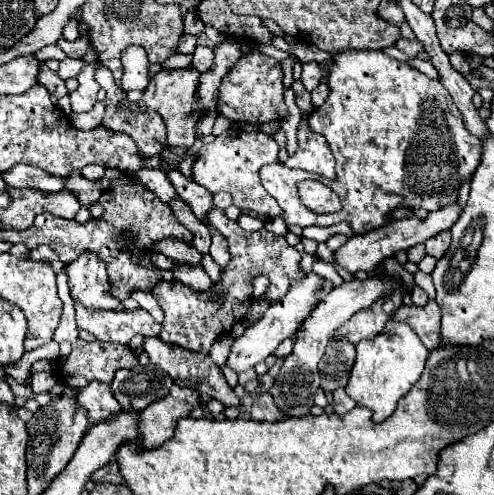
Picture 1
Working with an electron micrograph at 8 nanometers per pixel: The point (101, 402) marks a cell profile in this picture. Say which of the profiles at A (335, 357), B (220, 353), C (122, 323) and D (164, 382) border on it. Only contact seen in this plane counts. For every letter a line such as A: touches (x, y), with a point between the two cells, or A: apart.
A: apart
B: apart
C: apart
D: touches (115, 397)

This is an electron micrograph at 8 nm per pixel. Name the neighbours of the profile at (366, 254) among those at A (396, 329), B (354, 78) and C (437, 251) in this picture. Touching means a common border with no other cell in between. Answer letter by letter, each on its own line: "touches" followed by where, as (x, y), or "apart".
A: apart
B: touches (373, 228)
C: touches (435, 235)

